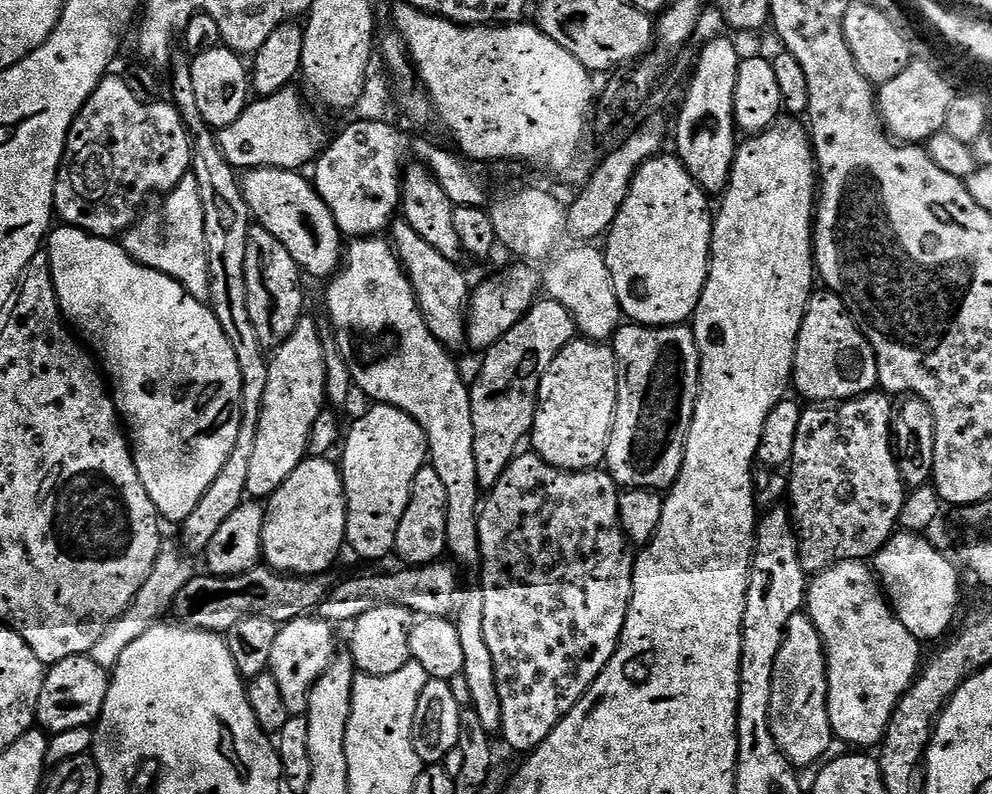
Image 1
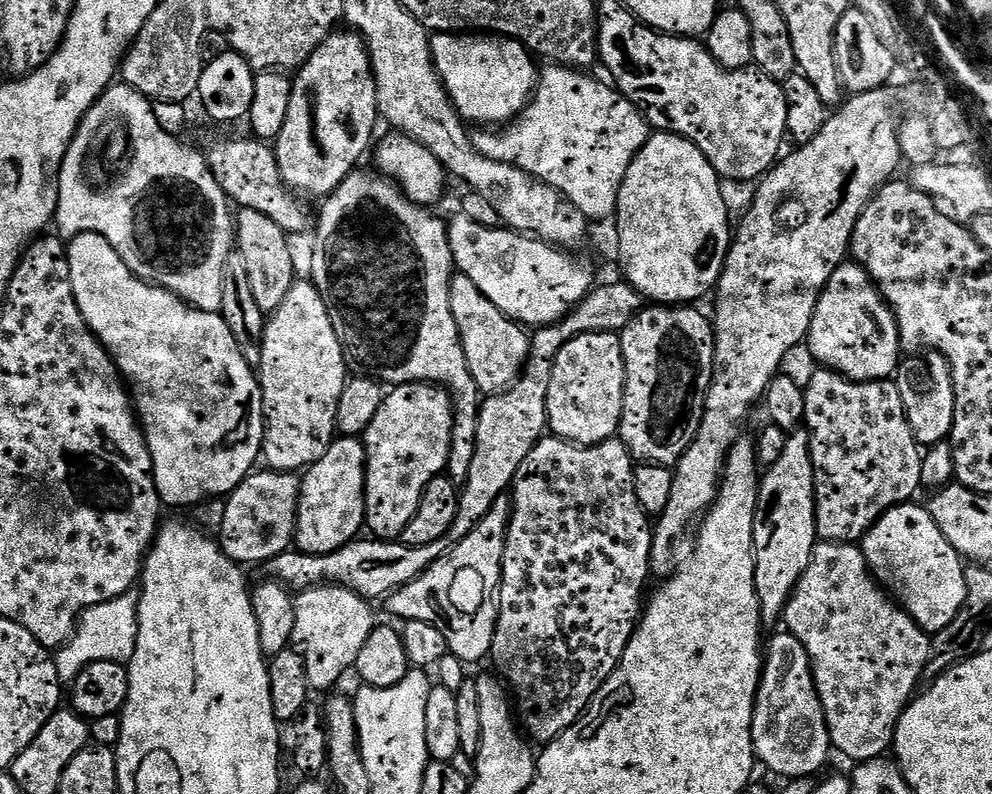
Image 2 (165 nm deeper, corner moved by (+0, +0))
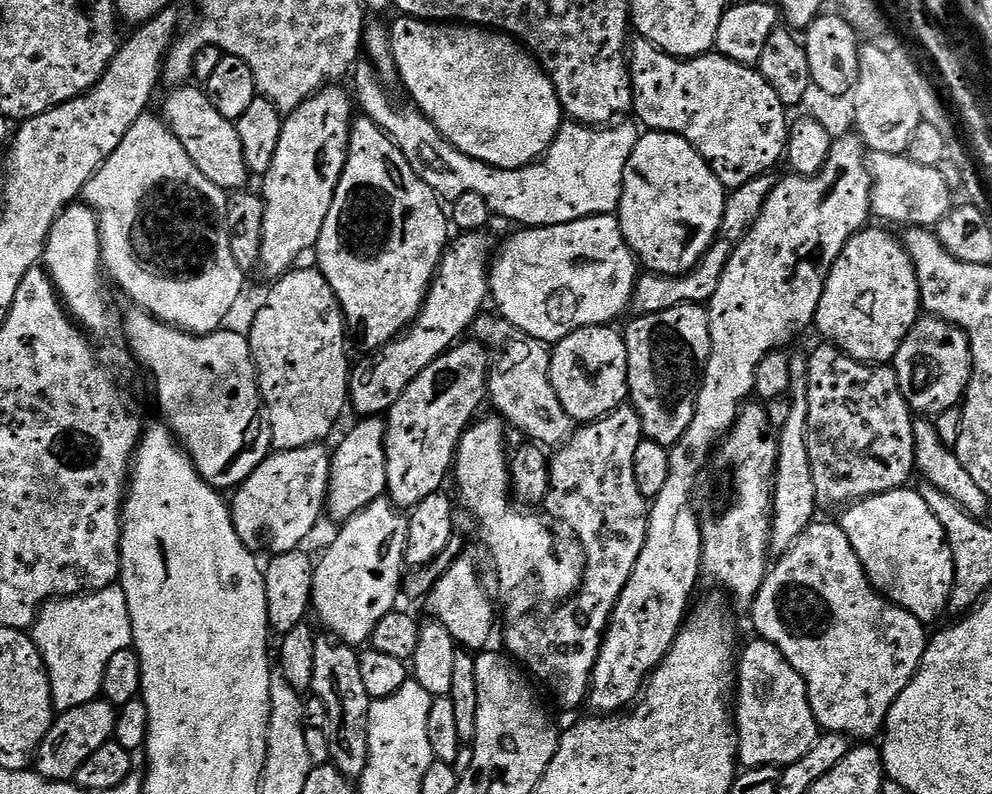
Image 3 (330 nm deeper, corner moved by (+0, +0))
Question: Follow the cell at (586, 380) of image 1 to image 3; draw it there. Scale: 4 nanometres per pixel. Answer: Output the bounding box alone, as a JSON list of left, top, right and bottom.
[550,326,629,425]

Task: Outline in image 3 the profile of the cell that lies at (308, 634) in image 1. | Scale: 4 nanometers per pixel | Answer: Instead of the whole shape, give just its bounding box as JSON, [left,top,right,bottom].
[312,498,408,646]

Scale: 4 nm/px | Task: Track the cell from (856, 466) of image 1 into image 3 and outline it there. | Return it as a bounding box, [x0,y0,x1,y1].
[808,342,916,509]

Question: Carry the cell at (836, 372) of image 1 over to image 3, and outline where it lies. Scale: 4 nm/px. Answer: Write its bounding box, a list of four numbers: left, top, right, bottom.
[814,226,921,366]

